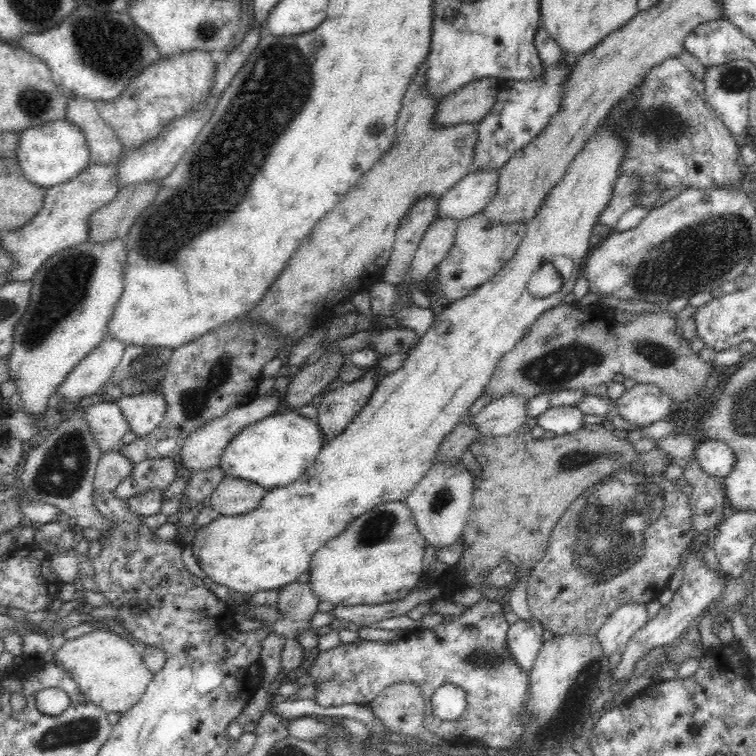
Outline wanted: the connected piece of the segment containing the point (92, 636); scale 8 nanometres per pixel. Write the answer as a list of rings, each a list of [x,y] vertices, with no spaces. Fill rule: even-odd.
[[[94,629],[76,639],[67,640],[53,655],[54,665],[62,667],[76,681],[81,693],[107,713],[126,712],[132,708],[148,688],[154,673],[144,664],[143,655],[129,641],[114,631]]]

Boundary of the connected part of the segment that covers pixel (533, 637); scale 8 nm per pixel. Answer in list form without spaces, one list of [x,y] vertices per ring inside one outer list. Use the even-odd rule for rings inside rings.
[[[518,620],[506,630],[506,647],[514,657],[516,667],[529,672],[542,644],[542,625],[540,621]]]

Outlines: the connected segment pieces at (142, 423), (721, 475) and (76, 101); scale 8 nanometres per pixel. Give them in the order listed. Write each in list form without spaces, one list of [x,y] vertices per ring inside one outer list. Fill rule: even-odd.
[[[159,387],[152,394],[122,395],[116,402],[124,419],[128,421],[128,430],[133,432],[136,438],[154,432],[167,410],[165,397]]]
[[[707,440],[695,444],[691,458],[711,477],[723,481],[735,464],[734,453],[722,441]]]
[[[82,96],[69,99],[67,103],[67,120],[85,134],[90,162],[98,165],[118,164],[124,158],[124,146],[100,116],[95,103]]]

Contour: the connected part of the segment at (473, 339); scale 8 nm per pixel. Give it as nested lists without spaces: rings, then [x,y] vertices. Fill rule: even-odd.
[[[601,130],[595,137],[590,137],[584,148],[574,157],[574,160],[570,163],[568,170],[564,173],[562,180],[548,193],[547,199],[542,203],[540,210],[536,213],[536,216],[527,224],[528,228],[524,238],[521,240],[518,250],[514,253],[514,256],[498,271],[490,280],[480,284],[478,288],[475,288],[470,294],[455,300],[453,303],[441,304],[441,307],[435,311],[434,322],[432,322],[431,328],[428,328],[427,332],[422,336],[418,345],[414,347],[414,350],[410,352],[408,360],[404,362],[404,365],[396,372],[390,372],[386,378],[379,382],[379,386],[374,390],[368,403],[364,406],[361,412],[352,419],[351,423],[332,440],[326,441],[324,446],[320,449],[316,460],[308,468],[304,475],[290,484],[281,487],[272,487],[267,489],[260,504],[255,509],[244,514],[237,514],[232,516],[220,515],[216,520],[204,526],[197,526],[194,530],[194,536],[190,540],[192,556],[196,558],[200,568],[206,572],[206,576],[210,577],[216,584],[222,584],[228,588],[228,590],[234,590],[234,592],[240,592],[246,596],[253,595],[258,590],[272,590],[273,588],[280,589],[284,585],[290,584],[296,581],[296,578],[300,574],[304,574],[308,570],[308,564],[310,564],[310,558],[318,548],[322,548],[328,540],[338,536],[349,522],[352,522],[356,516],[364,514],[364,512],[390,501],[404,501],[405,498],[412,492],[412,489],[424,479],[424,476],[430,471],[433,466],[434,454],[438,450],[440,443],[454,430],[457,424],[460,424],[466,418],[468,409],[474,404],[474,402],[483,394],[488,380],[494,373],[494,368],[498,360],[516,347],[519,341],[527,334],[527,329],[534,323],[534,320],[548,308],[558,306],[562,303],[562,296],[568,294],[572,288],[574,288],[574,282],[582,275],[582,264],[586,262],[586,256],[590,252],[590,234],[592,234],[592,226],[597,224],[596,218],[598,214],[602,212],[602,208],[608,204],[608,198],[610,198],[610,192],[612,192],[612,186],[616,182],[616,174],[618,174],[618,166],[624,158],[624,152],[626,152],[626,141],[618,137],[618,133],[609,130]],[[554,256],[566,256],[572,260],[574,264],[574,272],[570,274],[568,278],[568,284],[562,285],[558,292],[554,294],[548,294],[544,298],[534,296],[530,289],[527,287],[528,281],[532,276],[532,273],[541,267],[541,264],[548,262],[550,258]]]

